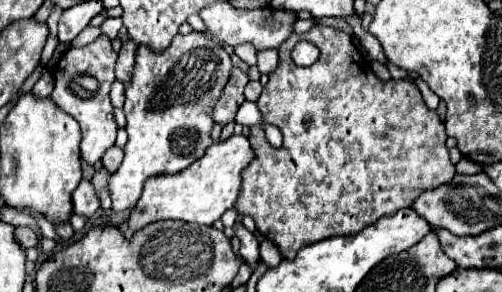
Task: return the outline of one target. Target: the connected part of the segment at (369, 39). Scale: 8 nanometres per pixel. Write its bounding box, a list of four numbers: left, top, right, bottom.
[346,17,387,64]

